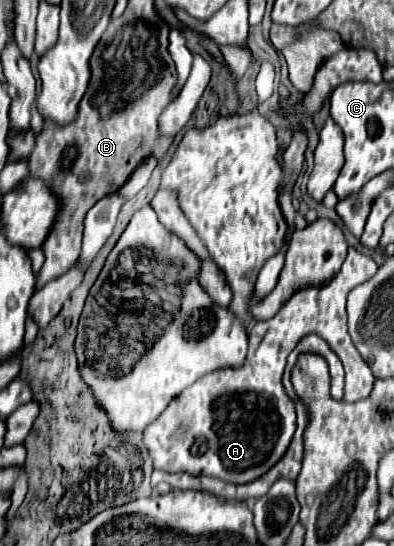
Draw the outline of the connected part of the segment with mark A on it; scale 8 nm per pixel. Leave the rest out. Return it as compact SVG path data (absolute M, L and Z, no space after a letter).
M350 248L348 258L342 264L342 270L338 272L338 276L334 276L334 280L322 286L308 286L294 292L292 298L284 302L284 306L278 310L274 318L258 322L248 334L248 354L242 366L220 368L202 376L196 384L180 392L178 398L174 398L168 404L168 408L144 430L144 446L150 458L154 460L154 468L164 470L164 472L216 476L232 484L248 484L260 478L262 474L266 474L284 456L296 430L296 410L294 410L292 398L288 398L288 394L284 392L282 372L284 372L288 354L294 350L300 338L308 334L322 336L328 342L328 346L336 352L336 356L344 360L344 368L348 372L348 398L344 398L344 402L356 402L356 400L368 398L374 384L374 376L368 364L360 360L354 344L350 342L350 334L346 326L346 296L354 286L370 280L376 274L376 270L378 266L372 258Z

